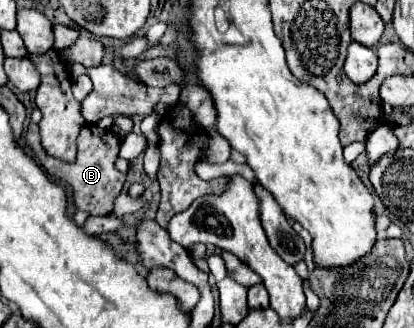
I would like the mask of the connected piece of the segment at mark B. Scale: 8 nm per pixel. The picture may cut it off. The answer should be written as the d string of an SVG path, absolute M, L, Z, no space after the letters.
M29 124L27 134L25 134L35 158L39 160L39 164L47 170L49 176L53 176L55 180L69 184L73 188L75 194L75 204L79 210L85 210L89 214L111 214L113 212L113 202L117 198L117 194L121 192L123 184L125 184L125 174L121 174L115 168L115 160L119 154L119 136L113 130L101 130L97 124L87 124L83 128L83 146L77 152L77 160L73 162L63 162L63 160L55 160L53 156L49 156L41 142L39 142L39 128L37 124Z

